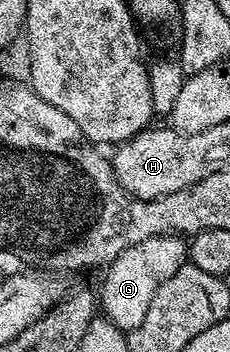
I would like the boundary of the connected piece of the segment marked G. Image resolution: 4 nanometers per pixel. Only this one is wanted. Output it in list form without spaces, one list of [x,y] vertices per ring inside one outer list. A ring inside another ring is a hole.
[[[176,234],[155,236],[144,244],[130,246],[130,250],[124,250],[107,265],[104,285],[98,291],[98,304],[115,328],[127,334],[142,326],[142,318],[146,318],[146,310],[150,310],[154,294],[158,294],[158,286],[174,278],[174,274],[178,274],[188,260],[188,244],[180,240],[183,239]]]

